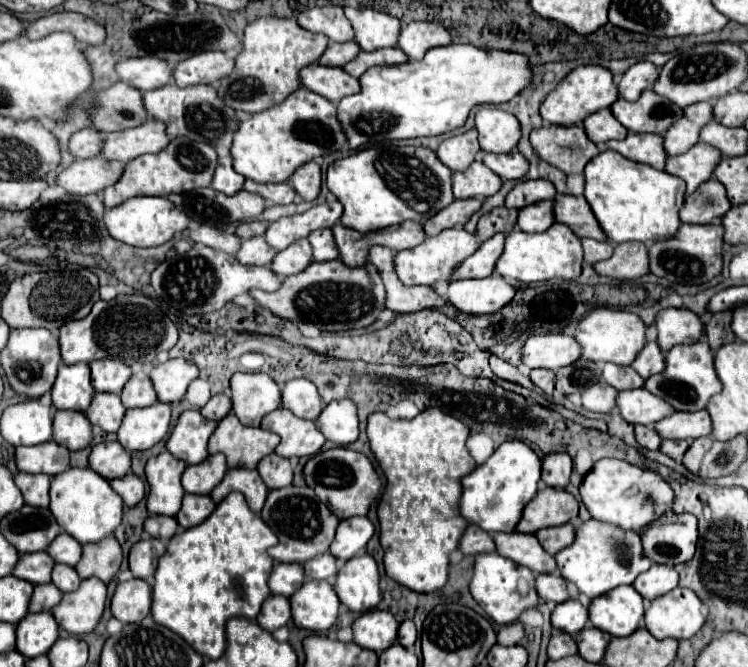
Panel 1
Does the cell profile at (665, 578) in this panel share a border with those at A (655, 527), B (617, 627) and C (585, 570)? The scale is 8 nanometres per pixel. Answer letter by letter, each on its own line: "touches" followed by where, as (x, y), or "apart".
A: touches (664, 563)
B: touches (639, 593)
C: touches (642, 572)

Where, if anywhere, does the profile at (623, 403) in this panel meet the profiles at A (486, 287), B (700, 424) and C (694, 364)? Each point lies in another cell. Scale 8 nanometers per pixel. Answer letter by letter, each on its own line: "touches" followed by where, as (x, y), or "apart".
A: apart
B: touches (664, 417)
C: touches (660, 398)

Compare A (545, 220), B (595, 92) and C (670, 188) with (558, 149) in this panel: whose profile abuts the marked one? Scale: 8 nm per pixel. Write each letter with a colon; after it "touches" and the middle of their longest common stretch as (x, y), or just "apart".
A: apart
B: touches (563, 125)
C: touches (590, 159)

